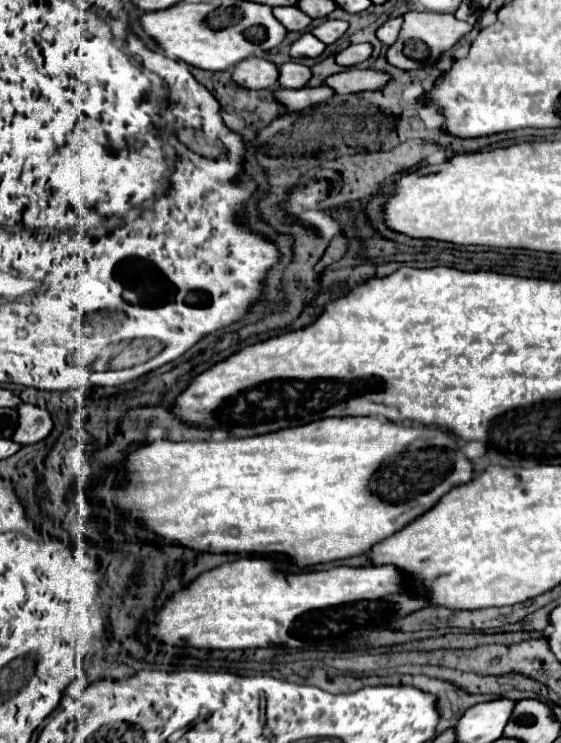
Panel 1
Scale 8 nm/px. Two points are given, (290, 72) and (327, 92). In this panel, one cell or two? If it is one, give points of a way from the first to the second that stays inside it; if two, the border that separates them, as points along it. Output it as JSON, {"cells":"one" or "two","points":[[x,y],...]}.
{"cells":"two","points":[[277,87],[295,90],[308,86]]}

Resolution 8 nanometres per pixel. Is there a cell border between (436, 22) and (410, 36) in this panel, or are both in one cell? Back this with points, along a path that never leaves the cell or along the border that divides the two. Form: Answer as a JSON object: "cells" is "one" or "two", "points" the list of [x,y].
{"cells":"one","points":[[422,31]]}

